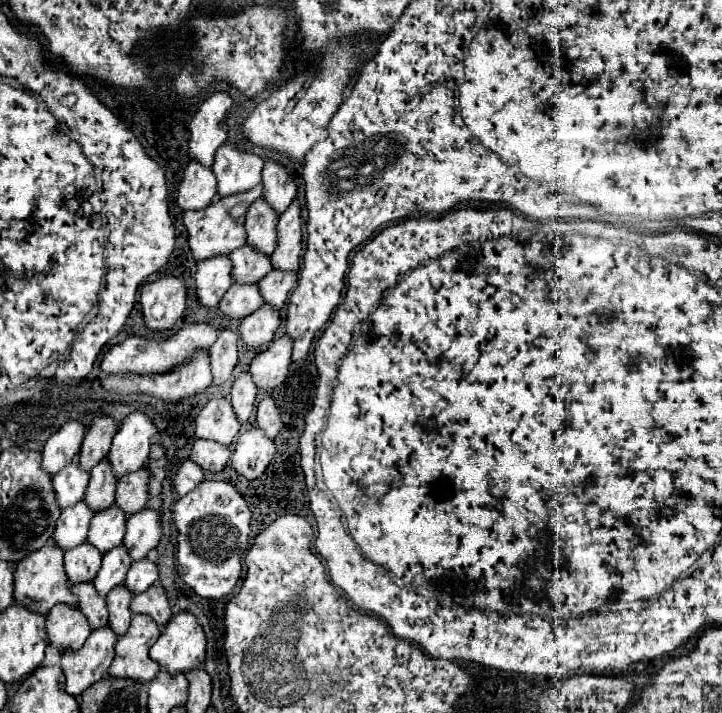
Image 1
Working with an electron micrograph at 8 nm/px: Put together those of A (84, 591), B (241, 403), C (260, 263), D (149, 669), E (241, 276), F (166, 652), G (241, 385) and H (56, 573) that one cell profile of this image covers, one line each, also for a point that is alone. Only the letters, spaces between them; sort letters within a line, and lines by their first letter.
A
B G
C E
D
F
H

